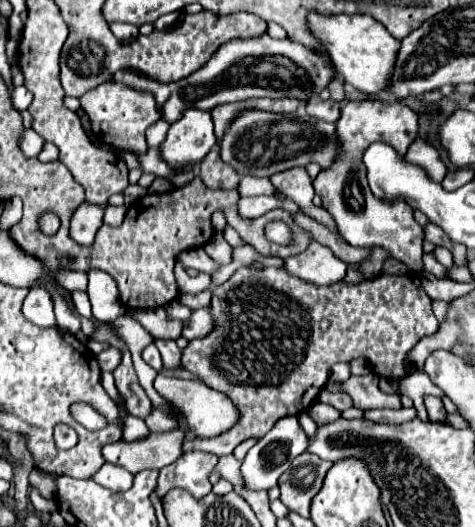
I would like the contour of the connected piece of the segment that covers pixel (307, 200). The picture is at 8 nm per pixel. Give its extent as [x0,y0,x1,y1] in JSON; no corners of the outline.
[269,168,335,230]

